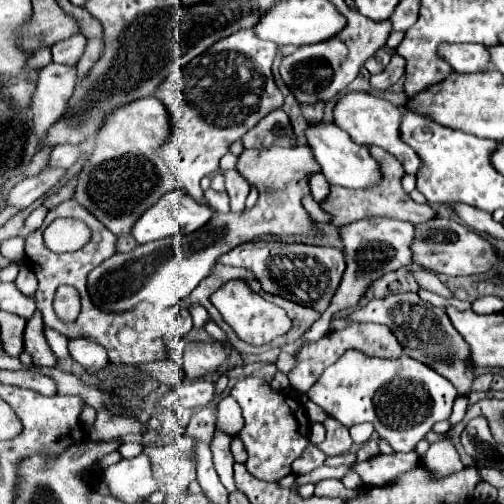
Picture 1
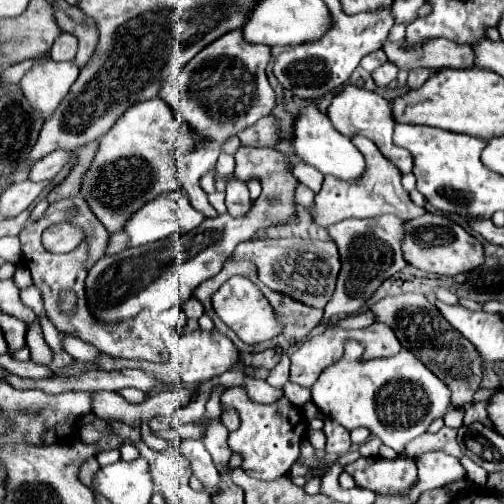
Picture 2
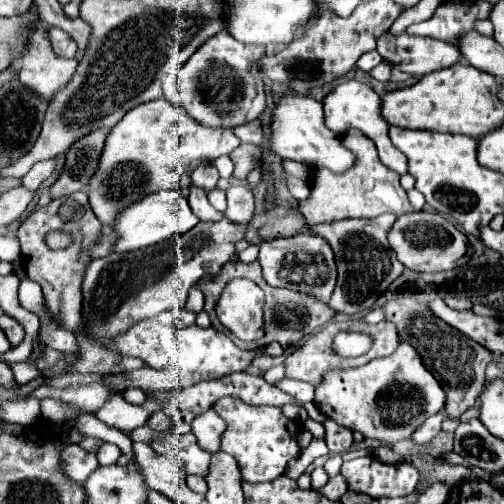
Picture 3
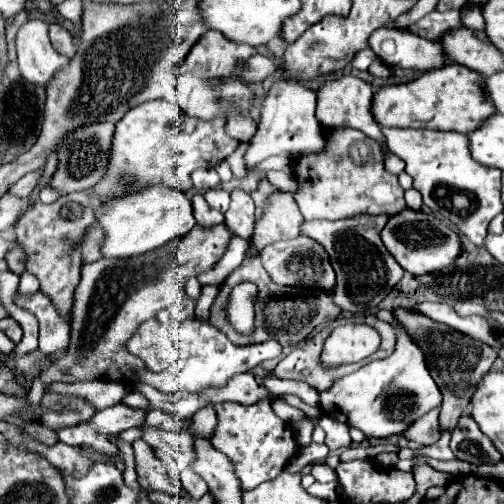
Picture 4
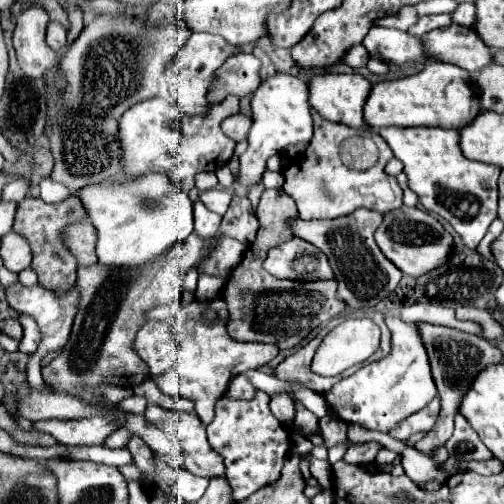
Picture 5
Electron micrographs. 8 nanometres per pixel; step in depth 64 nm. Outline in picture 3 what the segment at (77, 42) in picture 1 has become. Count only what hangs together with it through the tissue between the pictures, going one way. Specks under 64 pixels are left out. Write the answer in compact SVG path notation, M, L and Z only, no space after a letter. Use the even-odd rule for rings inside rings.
M52 26L48 34L50 34L50 42L52 42L52 48L54 48L56 54L60 54L64 58L74 58L76 56L78 46L76 46L76 42L66 32L62 32L60 28Z

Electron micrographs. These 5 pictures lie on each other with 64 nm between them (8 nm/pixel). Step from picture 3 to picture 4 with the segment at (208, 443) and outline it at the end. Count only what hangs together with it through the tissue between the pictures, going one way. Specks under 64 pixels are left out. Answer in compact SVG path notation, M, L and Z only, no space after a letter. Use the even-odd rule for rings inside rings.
M212 406L200 408L200 410L192 416L192 422L194 422L194 432L196 432L198 436L208 438L208 432L212 432L212 424L216 424L216 414L212 412Z

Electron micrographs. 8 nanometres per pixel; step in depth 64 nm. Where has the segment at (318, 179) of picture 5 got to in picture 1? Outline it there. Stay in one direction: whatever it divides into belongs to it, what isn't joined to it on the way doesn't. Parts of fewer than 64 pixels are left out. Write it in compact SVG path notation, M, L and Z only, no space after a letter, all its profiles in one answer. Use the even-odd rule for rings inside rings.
M368 146L372 158L378 162L380 166L380 174L382 174L382 180L372 186L372 188L366 188L366 190L352 190L352 188L344 188L344 186L336 186L336 184L330 184L330 192L328 196L320 202L322 210L326 214L330 214L330 224L334 226L342 226L342 224L348 224L348 222L354 222L354 220L362 220L362 218L376 218L376 216L388 216L388 218L396 218L396 220L406 220L406 222L412 222L412 224L418 224L418 222L424 222L424 220L430 220L436 216L436 212L428 206L428 204L416 204L408 192L404 192L400 180L404 176L404 170L402 170L402 164L388 152L384 152L382 148L378 146Z

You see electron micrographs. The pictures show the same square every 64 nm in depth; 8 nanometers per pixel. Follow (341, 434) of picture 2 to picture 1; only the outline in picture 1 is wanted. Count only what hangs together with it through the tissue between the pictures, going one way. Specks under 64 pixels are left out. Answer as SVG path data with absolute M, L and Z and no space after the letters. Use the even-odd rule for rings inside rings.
M328 416L323 423L326 438L322 444L317 445L327 456L344 454L352 448L352 438L348 434L348 428L344 428L338 420Z

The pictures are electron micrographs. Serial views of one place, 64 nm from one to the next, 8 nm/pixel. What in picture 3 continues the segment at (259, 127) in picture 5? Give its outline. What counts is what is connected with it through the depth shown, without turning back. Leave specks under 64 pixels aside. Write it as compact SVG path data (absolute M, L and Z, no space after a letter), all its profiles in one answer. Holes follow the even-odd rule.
M282 94L276 98L276 106L272 110L270 122L270 146L266 154L292 158L304 162L308 166L322 164L334 172L344 172L354 164L354 154L340 144L340 136L324 126L322 120L322 104L312 96L304 94Z

